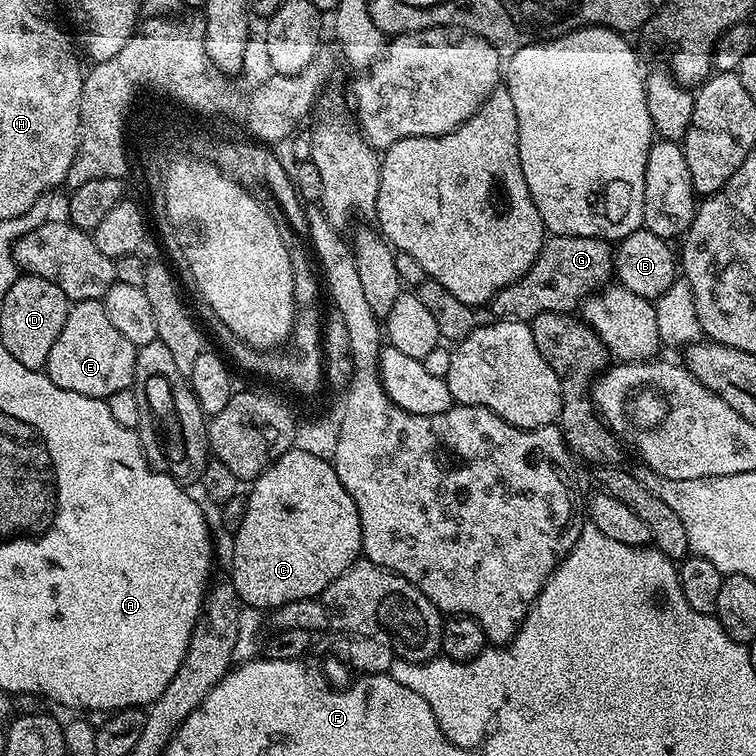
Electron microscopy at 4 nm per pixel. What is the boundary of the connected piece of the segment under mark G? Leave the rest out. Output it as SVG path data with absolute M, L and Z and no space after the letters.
M549 235L534 266L530 266L530 270L526 270L526 274L522 274L522 278L513 284L498 290L498 294L490 301L490 309L492 308L493 317L501 320L525 322L531 322L540 312L568 314L579 309L589 296L605 287L613 276L614 248L608 240Z

